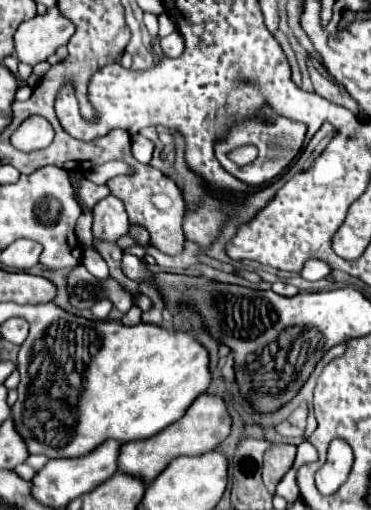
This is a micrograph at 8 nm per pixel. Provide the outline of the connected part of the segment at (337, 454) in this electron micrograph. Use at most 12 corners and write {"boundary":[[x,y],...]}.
{"boundary":[[332,440],[318,490],[332,494],[347,480],[352,448]]}

